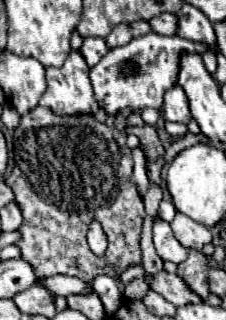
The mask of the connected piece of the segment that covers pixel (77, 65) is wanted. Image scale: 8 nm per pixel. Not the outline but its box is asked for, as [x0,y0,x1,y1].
[39,50,99,116]

